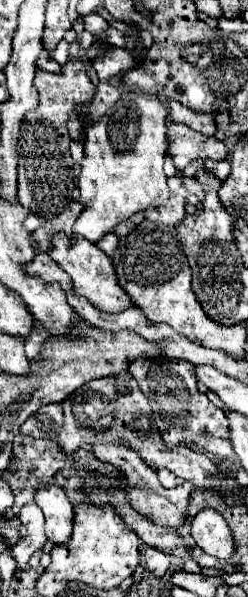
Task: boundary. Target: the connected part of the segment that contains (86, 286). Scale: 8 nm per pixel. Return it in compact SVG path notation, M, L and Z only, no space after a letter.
M55 234L53 250L49 254L73 278L75 292L79 296L91 300L97 310L107 312L107 314L119 314L119 312L131 308L133 302L127 298L127 292L123 288L119 288L119 282L115 278L115 268L113 268L109 256L99 246L93 246L85 238L77 238L73 242L73 246L69 246L69 244L71 244L71 238L67 238L63 234Z

